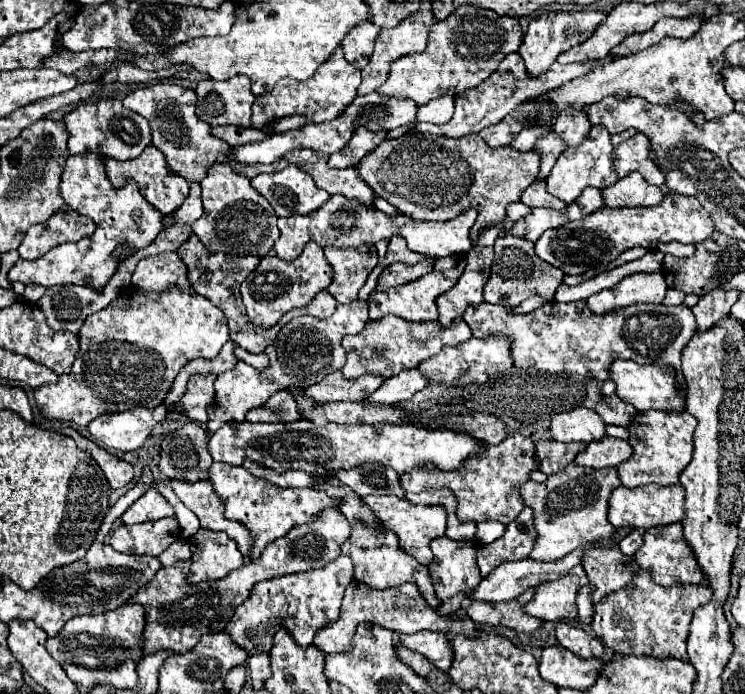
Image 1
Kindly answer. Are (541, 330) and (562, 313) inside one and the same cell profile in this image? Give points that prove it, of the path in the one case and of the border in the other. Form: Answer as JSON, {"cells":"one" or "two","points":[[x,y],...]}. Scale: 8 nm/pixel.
{"cells":"one","points":[[550,333]]}

